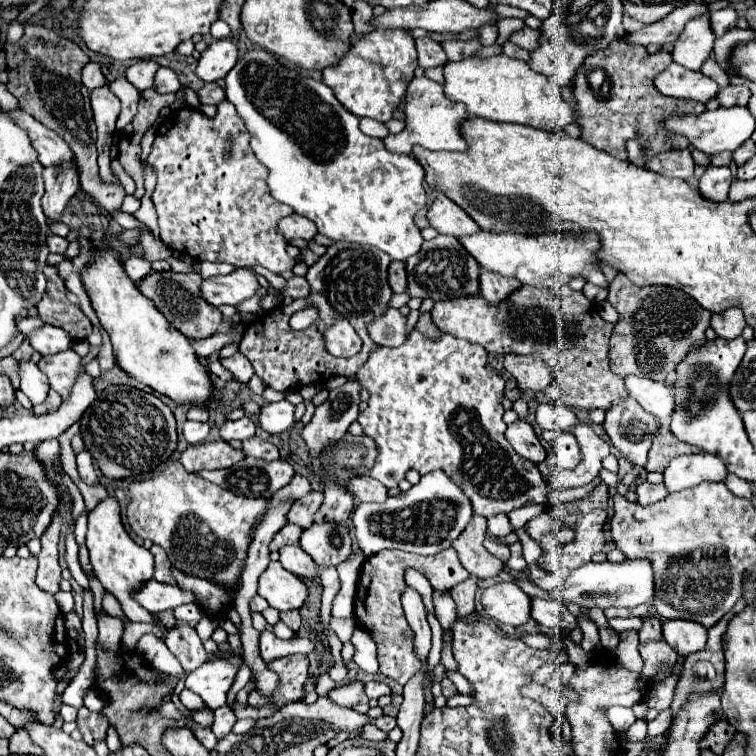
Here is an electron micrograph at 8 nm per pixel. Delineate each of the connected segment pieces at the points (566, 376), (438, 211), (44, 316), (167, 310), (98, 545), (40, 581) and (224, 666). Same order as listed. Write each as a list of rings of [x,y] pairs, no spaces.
[[[520,287],[500,307],[488,307],[484,297],[438,301],[430,311],[432,323],[448,335],[482,345],[488,353],[538,355],[552,369],[552,383],[546,395],[576,409],[608,411],[612,403],[628,397],[624,379],[610,371],[608,341],[614,325],[604,321],[594,303],[580,291],[564,287],[554,295],[550,289]]]
[[[436,195],[432,205],[428,207],[428,223],[442,235],[462,237],[472,235],[476,229],[480,229],[464,209],[460,209],[454,201],[450,201],[446,195]]]
[[[44,267],[48,287],[38,303],[38,317],[54,327],[68,331],[72,341],[84,341],[92,333],[92,323],[88,317],[66,299],[66,287],[60,279],[56,267]]]
[[[152,271],[148,277],[144,277],[138,283],[138,289],[142,295],[146,295],[148,299],[154,301],[154,305],[158,307],[160,313],[166,315],[166,319],[188,339],[204,339],[210,337],[218,331],[220,323],[222,323],[222,313],[208,305],[202,297],[200,297],[200,281],[202,277],[194,271],[190,273],[174,273],[174,271],[164,271],[164,273],[156,273]]]
[[[114,497],[104,499],[94,511],[90,511],[86,547],[88,547],[88,553],[90,553],[90,563],[94,567],[94,575],[104,585],[104,589],[118,599],[124,615],[132,621],[152,623],[152,615],[140,603],[136,603],[136,599],[132,595],[146,581],[154,579],[154,557],[142,545],[136,545],[130,539],[130,535],[124,531],[124,525],[120,521],[120,505]]]
[[[56,513],[50,527],[42,535],[42,551],[38,555],[40,565],[36,571],[36,585],[48,593],[60,591],[58,583],[62,575],[58,565],[58,535],[60,535],[60,515]]]
[[[230,655],[204,663],[200,669],[190,671],[184,679],[184,687],[198,693],[210,709],[226,705],[226,695],[234,683],[234,675],[242,663],[240,655]]]

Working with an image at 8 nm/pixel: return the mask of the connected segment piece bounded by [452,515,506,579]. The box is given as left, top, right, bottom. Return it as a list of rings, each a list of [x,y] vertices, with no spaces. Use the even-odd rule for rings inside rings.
[[[474,515],[470,519],[468,527],[456,539],[456,543],[452,543],[452,547],[458,553],[462,567],[472,577],[478,577],[478,579],[496,577],[506,567],[500,559],[496,559],[494,555],[490,555],[484,549],[484,545],[482,545],[484,537],[486,537],[486,519],[480,517],[480,515]]]

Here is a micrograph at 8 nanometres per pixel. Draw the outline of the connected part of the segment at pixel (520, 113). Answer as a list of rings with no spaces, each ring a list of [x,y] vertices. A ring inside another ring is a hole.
[[[494,55],[488,59],[468,57],[464,61],[446,63],[444,79],[446,97],[464,103],[466,111],[476,117],[500,123],[518,123],[552,133],[560,133],[566,125],[574,123],[574,107],[562,97],[560,87],[548,77],[532,71],[526,61],[506,55]]]

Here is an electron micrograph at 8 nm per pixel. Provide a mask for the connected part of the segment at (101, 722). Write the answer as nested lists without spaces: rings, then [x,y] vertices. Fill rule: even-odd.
[[[82,707],[82,709],[78,711],[76,723],[78,723],[78,729],[80,729],[80,733],[82,733],[82,737],[84,737],[84,741],[86,741],[88,745],[94,745],[96,741],[104,741],[104,739],[106,739],[108,719],[106,719],[104,715],[92,713],[92,711],[88,711],[86,707]]]

